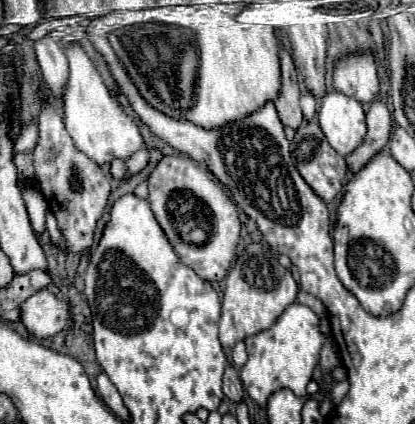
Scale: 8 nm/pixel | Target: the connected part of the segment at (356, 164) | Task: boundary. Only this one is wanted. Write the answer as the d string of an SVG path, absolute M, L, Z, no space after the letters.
M372 102L368 114L366 114L366 122L368 122L368 134L364 144L350 156L346 156L348 160L348 168L352 172L358 172L362 166L368 164L368 160L378 154L386 144L388 138L392 134L392 114L388 110L388 106L384 102Z

